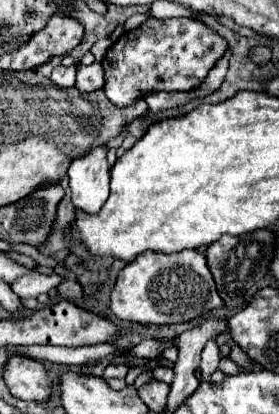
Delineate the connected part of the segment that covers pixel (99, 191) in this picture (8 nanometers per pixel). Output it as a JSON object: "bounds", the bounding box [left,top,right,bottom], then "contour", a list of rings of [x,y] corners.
{"bounds":[68,147,110,213],"contour":[[[108,147],[74,159],[68,169],[72,203],[84,213],[98,213],[110,195],[110,167],[106,161]]]}

